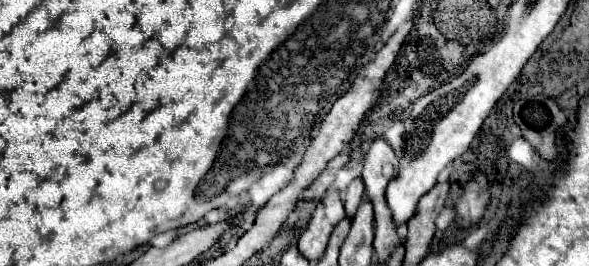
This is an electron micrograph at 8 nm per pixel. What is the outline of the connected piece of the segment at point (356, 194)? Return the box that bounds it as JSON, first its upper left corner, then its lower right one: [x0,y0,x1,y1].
[345,179,363,219]

